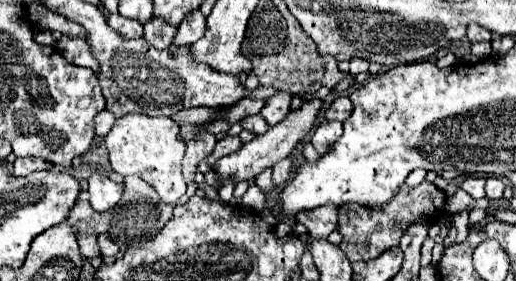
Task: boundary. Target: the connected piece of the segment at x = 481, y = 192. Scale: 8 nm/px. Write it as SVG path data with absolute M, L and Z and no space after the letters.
M469 177L469 179L465 179L461 183L461 189L467 191L473 199L485 197L485 189L483 187L485 187L485 179L483 177Z

